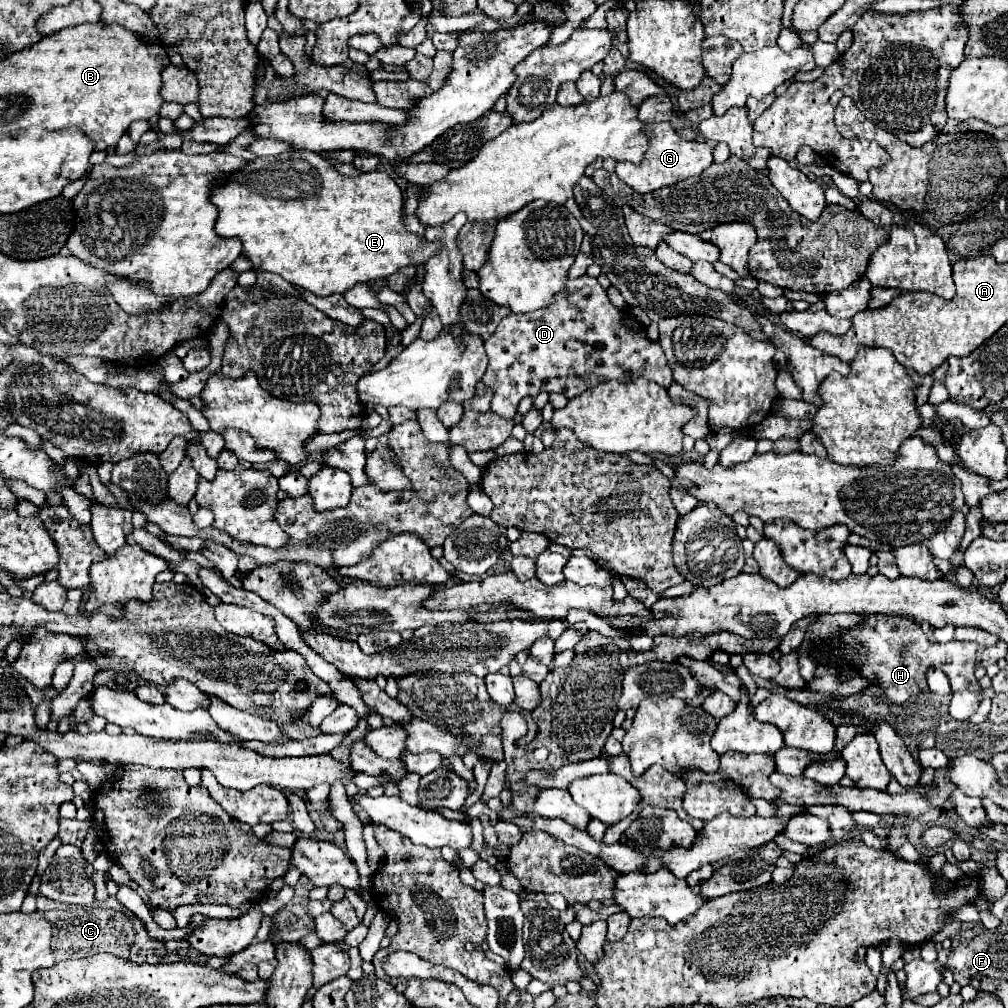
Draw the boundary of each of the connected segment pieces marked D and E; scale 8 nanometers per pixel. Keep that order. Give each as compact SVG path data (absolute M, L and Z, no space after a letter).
M582 275L578 279L568 281L568 291L560 291L552 305L538 309L530 315L508 315L500 321L494 335L484 341L484 349L488 355L488 369L482 377L482 381L494 391L494 411L498 415L512 419L516 415L518 403L522 397L530 395L536 397L538 391L548 393L562 393L568 399L580 395L588 387L596 387L602 381L618 379L618 381L632 381L638 377L646 377L662 387L668 387L672 379L672 371L666 363L664 351L660 343L652 343L646 337L644 325L634 321L626 311L616 309L610 301L606 291L600 287L600 283L590 277Z
M290 151L248 161L242 169L212 187L210 203L218 209L216 235L222 239L238 237L242 241L242 255L252 263L252 271L278 273L288 283L318 297L346 293L356 283L390 277L402 267L416 267L438 253L434 243L404 227L402 191L388 173L370 171L358 177L344 177L330 161L310 151Z

